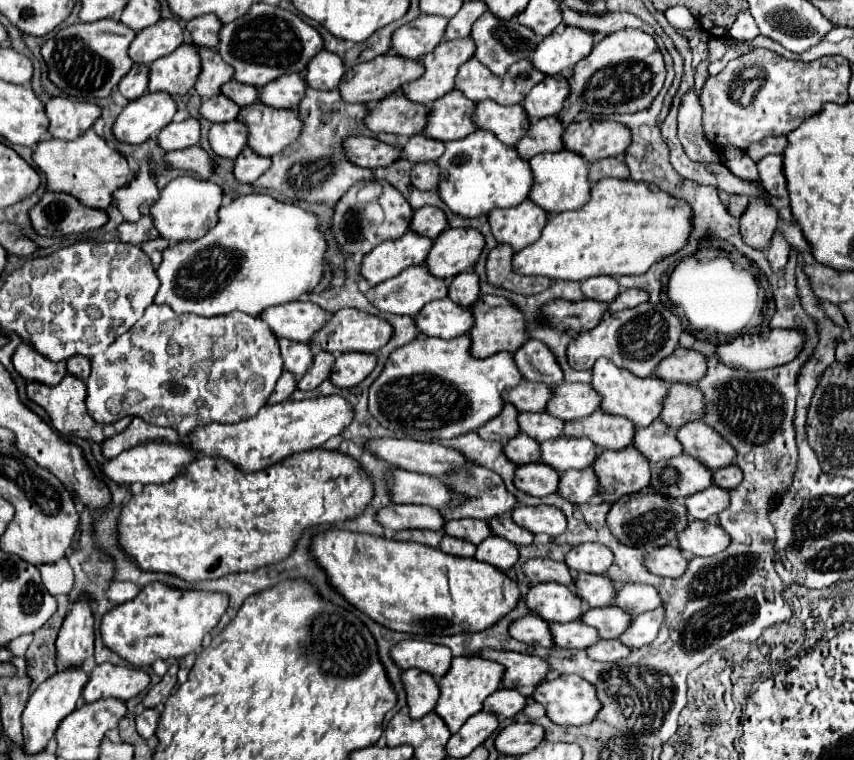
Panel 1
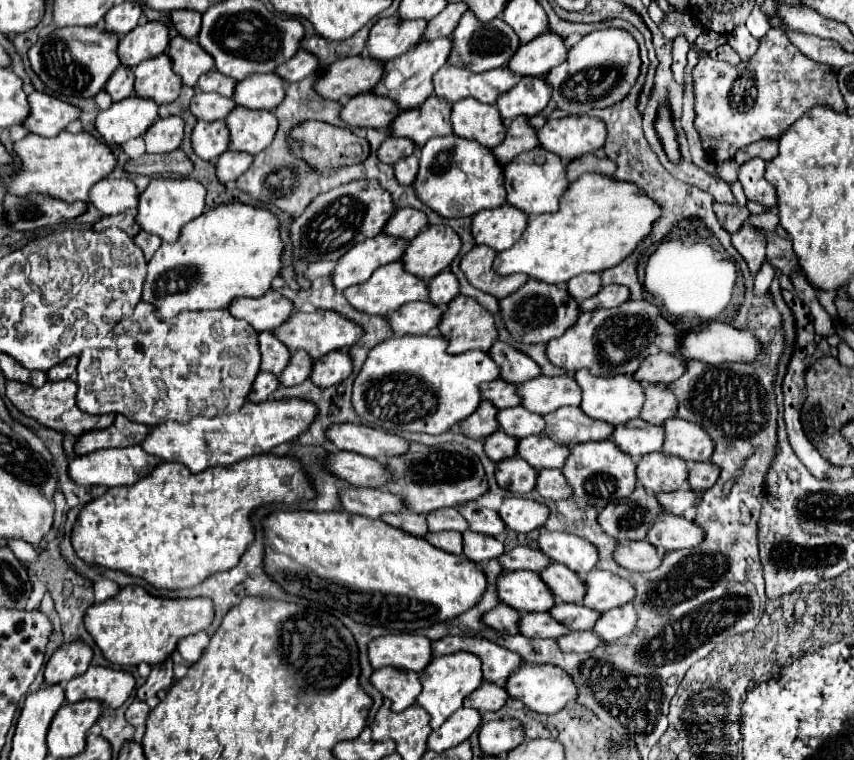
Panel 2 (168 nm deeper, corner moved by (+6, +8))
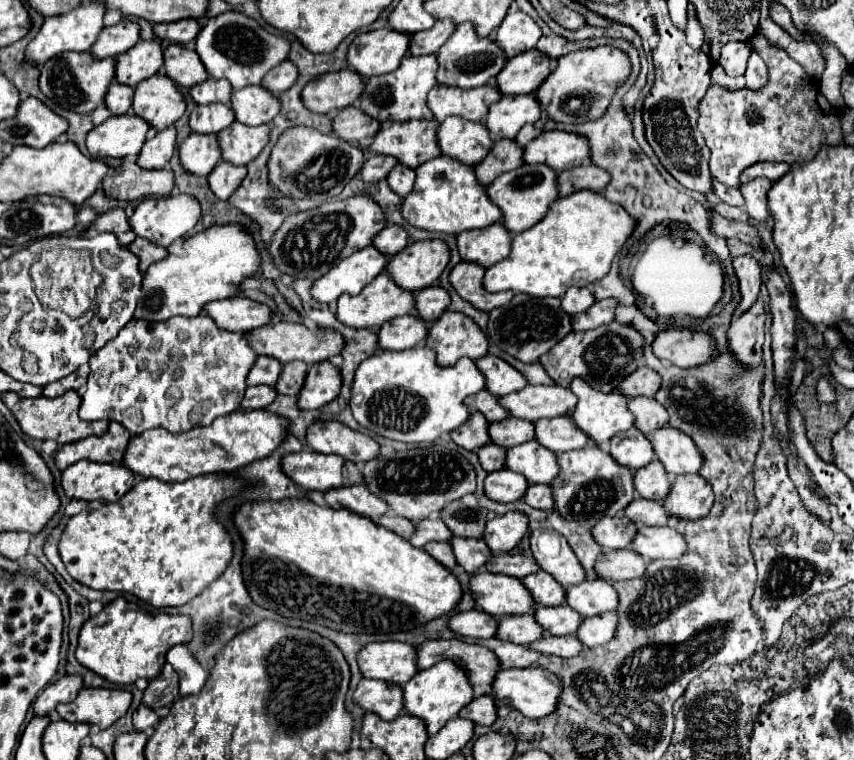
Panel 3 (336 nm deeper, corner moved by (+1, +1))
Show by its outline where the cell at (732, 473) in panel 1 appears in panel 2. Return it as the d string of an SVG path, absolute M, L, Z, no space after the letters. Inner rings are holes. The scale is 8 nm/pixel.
M690 463L688 467L688 483L694 491L706 491L718 481L718 467L714 463Z

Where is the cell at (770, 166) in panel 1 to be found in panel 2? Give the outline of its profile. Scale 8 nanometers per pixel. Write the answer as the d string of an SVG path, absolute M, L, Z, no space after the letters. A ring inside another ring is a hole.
M750 159L740 167L738 181L742 183L748 199L758 201L766 207L776 207L776 201L778 201L776 191L774 191L774 185L768 183L764 177L764 165L766 165L764 159Z

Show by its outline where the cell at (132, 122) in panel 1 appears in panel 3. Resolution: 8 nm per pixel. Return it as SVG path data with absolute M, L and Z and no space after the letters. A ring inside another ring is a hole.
M111 116L87 134L87 150L93 158L127 158L139 154L149 124L135 116Z

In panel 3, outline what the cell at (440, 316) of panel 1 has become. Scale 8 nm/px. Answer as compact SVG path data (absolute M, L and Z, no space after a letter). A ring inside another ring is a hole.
M413 315L399 316L385 322L377 332L377 346L381 350L407 350L426 339L429 328L421 318Z

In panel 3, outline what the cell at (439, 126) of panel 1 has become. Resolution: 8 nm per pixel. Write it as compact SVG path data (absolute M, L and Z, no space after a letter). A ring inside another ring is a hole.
M437 120L425 122L403 122L403 124L387 124L381 126L373 136L371 146L363 150L371 150L375 154L393 156L399 164L407 168L417 168L419 164L437 158L439 146L435 142Z

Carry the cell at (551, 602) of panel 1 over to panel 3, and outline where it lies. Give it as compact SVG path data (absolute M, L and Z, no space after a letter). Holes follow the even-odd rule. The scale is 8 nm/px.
M479 570L471 576L469 590L475 604L491 616L527 614L535 606L521 580L503 574L491 574L487 570Z

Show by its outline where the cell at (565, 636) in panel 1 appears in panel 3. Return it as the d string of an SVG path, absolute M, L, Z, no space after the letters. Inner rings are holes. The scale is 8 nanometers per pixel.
M513 614L513 616L499 616L497 618L495 638L499 638L499 640L529 646L531 642L539 640L541 636L543 636L543 628L529 614L523 614L523 616Z

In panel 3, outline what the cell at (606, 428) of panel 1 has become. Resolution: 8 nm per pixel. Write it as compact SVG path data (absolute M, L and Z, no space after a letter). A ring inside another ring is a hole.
M557 416L551 420L543 418L535 422L535 440L555 454L579 450L589 442L589 438L577 430L569 416Z

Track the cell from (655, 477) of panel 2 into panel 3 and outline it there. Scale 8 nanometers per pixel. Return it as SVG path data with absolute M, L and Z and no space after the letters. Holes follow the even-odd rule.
M657 460L637 470L633 478L635 478L635 492L647 500L661 502L671 490L669 474L663 470L663 464L659 464Z

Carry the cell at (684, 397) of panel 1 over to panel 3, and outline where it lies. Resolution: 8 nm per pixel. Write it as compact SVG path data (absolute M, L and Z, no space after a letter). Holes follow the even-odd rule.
M645 396L631 398L629 410L635 416L635 428L639 428L645 436L649 436L657 428L663 428L669 420L667 410L655 398L645 398Z

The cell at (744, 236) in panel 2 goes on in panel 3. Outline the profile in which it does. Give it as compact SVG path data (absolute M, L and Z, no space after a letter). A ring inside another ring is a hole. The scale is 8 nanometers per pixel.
M745 254L739 258L733 258L733 268L739 278L739 290L741 290L741 302L735 308L735 316L739 316L743 312L747 312L759 296L761 266L753 256Z

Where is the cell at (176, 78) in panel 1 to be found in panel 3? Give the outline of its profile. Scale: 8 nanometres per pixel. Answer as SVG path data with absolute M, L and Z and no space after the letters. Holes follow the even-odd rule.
M155 74L135 88L133 114L149 122L149 126L157 132L173 126L183 116L183 112L185 100L171 78Z

